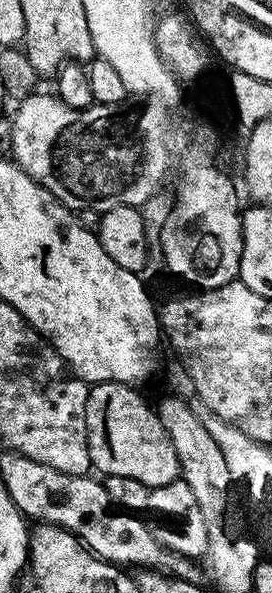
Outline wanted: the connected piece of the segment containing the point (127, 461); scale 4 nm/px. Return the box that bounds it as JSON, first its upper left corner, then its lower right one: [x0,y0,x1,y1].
[88,380,182,489]

